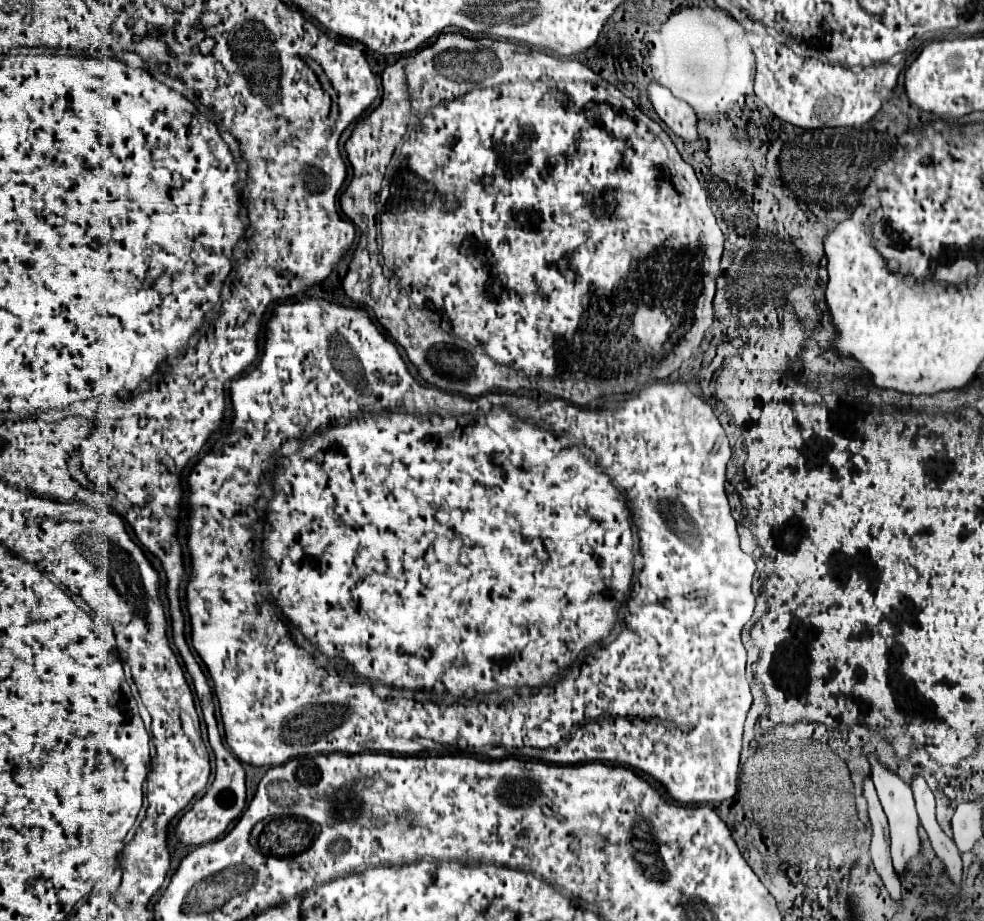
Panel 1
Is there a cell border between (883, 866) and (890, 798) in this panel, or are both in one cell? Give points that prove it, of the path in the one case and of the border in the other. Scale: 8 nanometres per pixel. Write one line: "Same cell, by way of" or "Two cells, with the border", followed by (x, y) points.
Two cells, with the border (871, 776), (887, 817), (891, 841), (891, 858), (894, 869), (899, 874)

